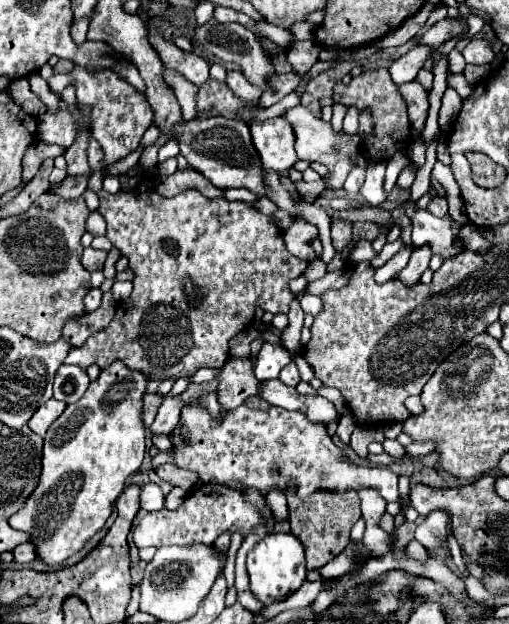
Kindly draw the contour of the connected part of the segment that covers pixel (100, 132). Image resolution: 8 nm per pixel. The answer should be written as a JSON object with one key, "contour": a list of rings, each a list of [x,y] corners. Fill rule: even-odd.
{"contour":[[[75,70],[75,74],[55,74],[49,78],[49,88],[55,94],[61,94],[63,84],[75,84],[77,88],[77,100],[81,104],[93,104],[91,116],[93,116],[93,128],[91,128],[91,136],[103,146],[103,162],[105,166],[111,166],[119,160],[123,160],[129,154],[129,148],[125,148],[125,144],[131,144],[131,152],[137,150],[139,140],[143,138],[145,130],[151,126],[151,118],[153,118],[153,110],[151,106],[145,102],[145,94],[141,94],[139,90],[135,90],[133,86],[129,86],[125,80],[121,80],[115,72],[97,72],[97,74],[87,74]]]}

